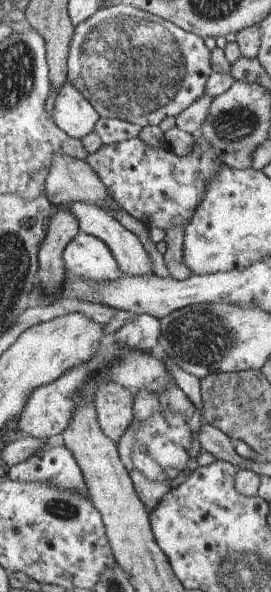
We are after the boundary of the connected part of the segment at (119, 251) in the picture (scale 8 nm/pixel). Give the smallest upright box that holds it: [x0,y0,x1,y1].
[70,201,152,277]

